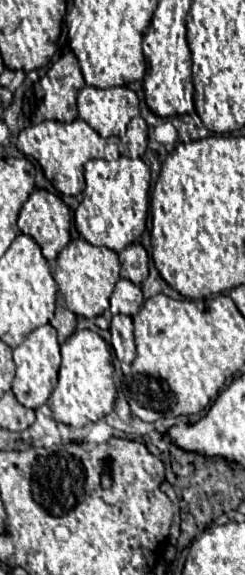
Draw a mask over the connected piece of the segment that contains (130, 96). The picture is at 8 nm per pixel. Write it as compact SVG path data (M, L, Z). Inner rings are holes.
M83 87L77 95L79 117L101 137L123 137L127 123L139 115L139 97L127 87Z

